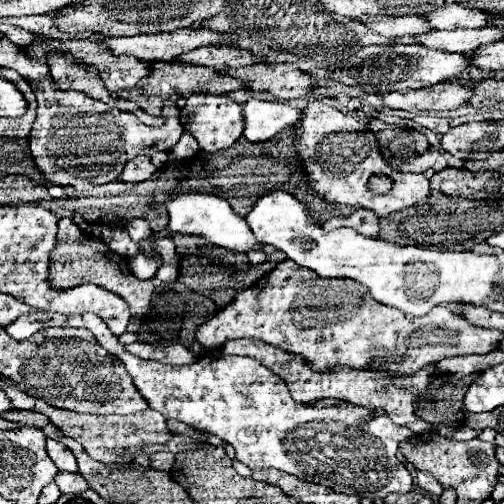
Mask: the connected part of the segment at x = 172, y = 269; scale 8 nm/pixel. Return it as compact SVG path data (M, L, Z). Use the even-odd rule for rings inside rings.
M170 264L170 266L162 266L162 268L158 270L156 278L158 278L160 282L174 282L174 280L178 278L178 268L176 268L174 264Z

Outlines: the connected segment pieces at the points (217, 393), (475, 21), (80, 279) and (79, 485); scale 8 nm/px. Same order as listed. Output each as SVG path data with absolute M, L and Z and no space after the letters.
M32 312L26 316L20 316L16 322L8 324L8 334L14 340L26 340L34 332L38 332L44 326L74 326L74 328L88 328L96 340L116 358L120 358L130 372L134 386L140 390L140 394L148 400L150 408L158 410L164 418L174 418L180 422L186 422L194 430L216 434L220 440L234 446L236 456L242 464L246 464L250 470L260 468L276 468L282 472L288 472L296 478L302 478L304 482L312 484L324 484L326 488L334 492L344 494L358 494L358 496L370 496L372 500L384 500L392 492L410 492L412 480L410 472L404 468L404 464L396 458L396 450L400 442L406 442L412 438L412 430L400 424L394 424L386 414L372 416L370 408L344 404L336 400L320 400L316 406L294 402L288 394L288 386L284 386L284 380L276 374L272 374L268 368L264 368L258 360L242 358L242 356L228 356L222 350L212 350L198 358L192 366L168 366L154 360L142 360L134 354L130 354L116 336L108 330L106 322L96 314L76 314L76 316L64 316L54 312Z
M446 4L444 8L436 8L424 14L432 30L458 30L458 28L482 28L490 20L488 14L476 14L464 6Z
M62 218L58 222L56 248L52 250L52 256L50 256L50 284L54 290L68 290L84 282L92 282L124 298L132 312L128 332L138 332L140 318L148 312L148 304L154 292L154 282L152 280L140 282L138 278L128 276L128 258L118 256L102 240L82 232L70 218Z
M60 472L56 476L56 486L60 488L62 494L76 494L88 490L88 484L84 482L84 478L80 478L80 474L68 474L68 472Z

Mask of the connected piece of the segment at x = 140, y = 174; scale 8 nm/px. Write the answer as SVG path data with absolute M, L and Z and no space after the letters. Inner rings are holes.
M140 156L140 158L134 158L132 162L128 162L124 166L124 172L120 174L120 180L126 182L126 184L138 184L138 182L148 180L154 172L156 172L156 166L150 162L150 158Z

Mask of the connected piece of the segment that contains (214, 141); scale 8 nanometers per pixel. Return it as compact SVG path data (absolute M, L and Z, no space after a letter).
M196 94L186 100L186 106L180 110L180 120L184 128L198 140L198 146L206 154L214 154L218 150L230 148L242 136L242 106L236 104L230 96L214 96L214 94Z

